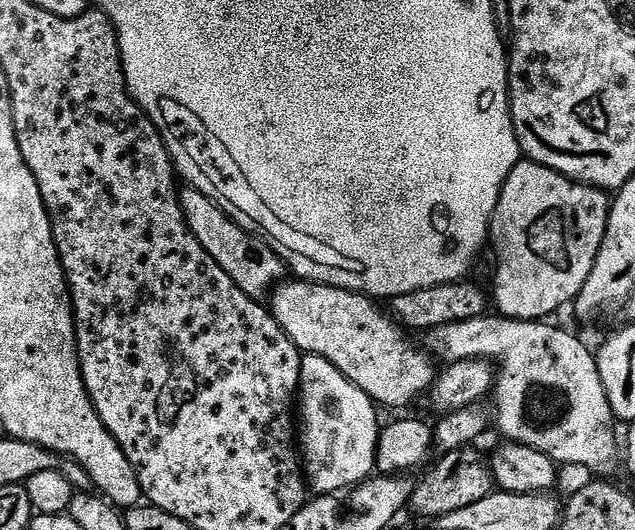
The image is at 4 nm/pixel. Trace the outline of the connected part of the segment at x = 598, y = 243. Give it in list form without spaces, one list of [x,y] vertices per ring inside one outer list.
[[[522,161],[515,165],[515,169],[511,169],[511,173],[507,177],[507,181],[501,190],[499,201],[495,205],[495,213],[493,219],[489,222],[489,238],[488,242],[493,243],[493,251],[497,254],[497,276],[493,279],[493,295],[491,291],[491,299],[497,302],[496,310],[507,319],[528,319],[530,321],[545,321],[556,313],[560,307],[565,307],[574,302],[577,294],[583,289],[583,285],[587,281],[587,277],[591,273],[591,269],[597,260],[599,249],[603,245],[603,237],[605,230],[609,224],[609,208],[611,199],[606,192],[596,187],[586,187],[584,183],[575,183],[568,179],[565,175],[560,175],[558,171],[553,171],[550,167],[544,167],[532,161]]]

